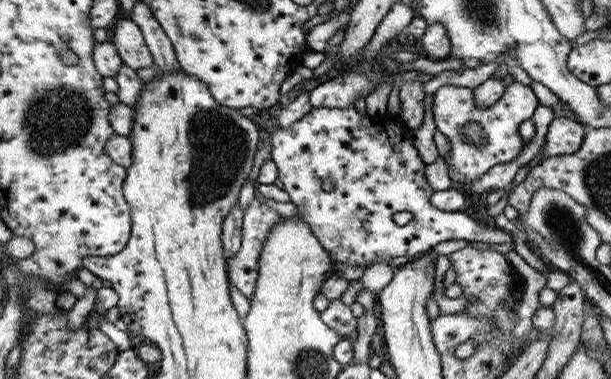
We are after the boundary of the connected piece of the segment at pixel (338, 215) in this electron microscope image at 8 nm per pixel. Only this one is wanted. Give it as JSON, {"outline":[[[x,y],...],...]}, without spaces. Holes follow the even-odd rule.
{"outline":[[[347,106],[346,108],[311,108],[300,120],[290,123],[290,126],[284,128],[278,127],[278,130],[271,132],[269,136],[270,160],[276,165],[277,178],[282,182],[280,187],[287,192],[288,200],[292,204],[295,204],[296,210],[303,216],[313,235],[318,239],[320,246],[328,253],[333,267],[336,262],[361,268],[376,263],[387,263],[388,260],[396,258],[396,256],[412,256],[416,258],[423,253],[429,252],[438,242],[446,242],[446,240],[473,240],[488,242],[488,244],[513,244],[510,233],[492,224],[477,223],[474,219],[463,213],[462,210],[455,211],[454,213],[444,212],[443,210],[434,208],[429,203],[429,196],[434,191],[426,183],[426,179],[424,178],[425,165],[422,164],[422,160],[418,157],[417,150],[411,143],[411,137],[412,131],[407,130],[406,127],[402,127],[402,123],[398,123],[398,115],[389,115],[386,113],[384,115],[368,116],[365,113],[365,115],[361,116],[353,106]],[[324,178],[332,181],[333,188],[330,192],[322,191],[320,187],[320,183]],[[400,211],[412,213],[412,219],[403,226],[398,226],[392,221],[392,214]]]}

